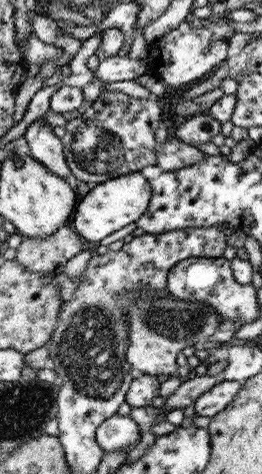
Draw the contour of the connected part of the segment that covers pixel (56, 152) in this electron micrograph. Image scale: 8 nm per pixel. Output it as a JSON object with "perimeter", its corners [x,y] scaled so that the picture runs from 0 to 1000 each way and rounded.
{"perimeter":[[[156,249],[107,266],[88,291],[107,297],[111,325],[130,338],[229,376],[267,371],[237,297],[202,283],[202,270],[156,257]]]}

